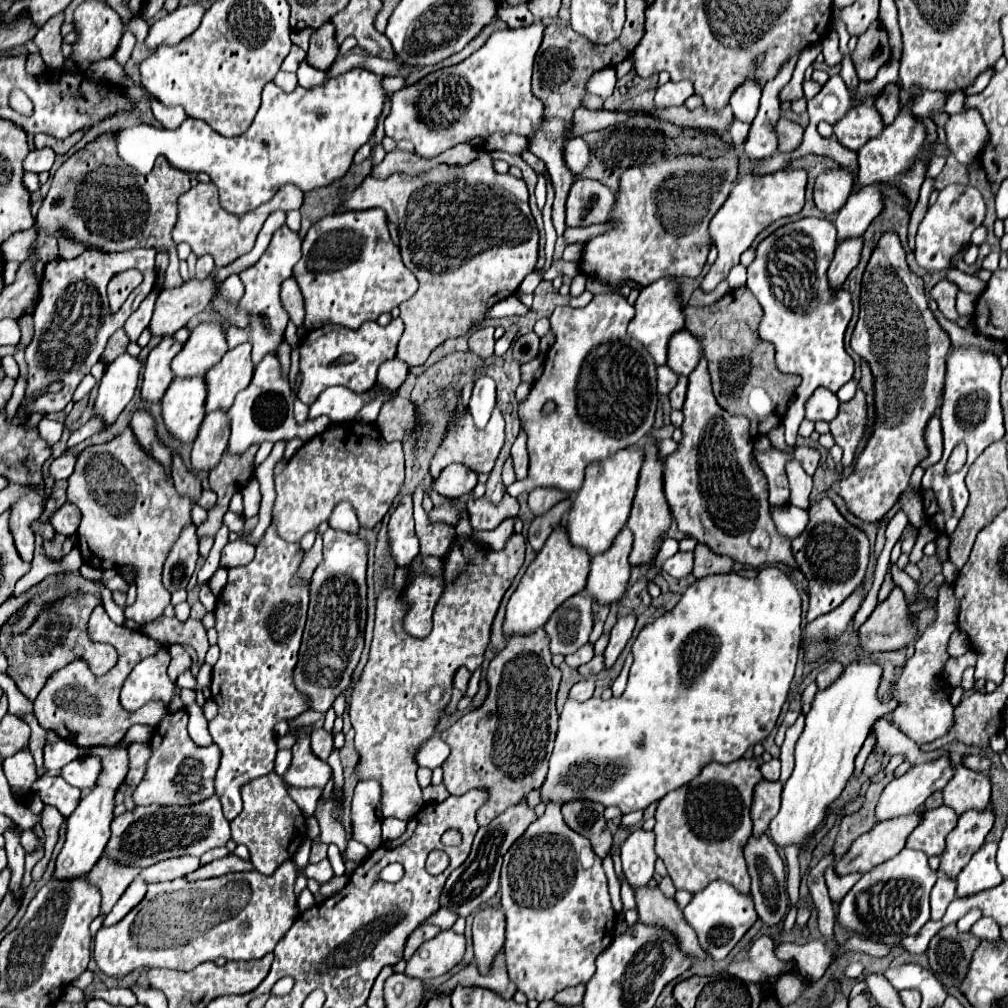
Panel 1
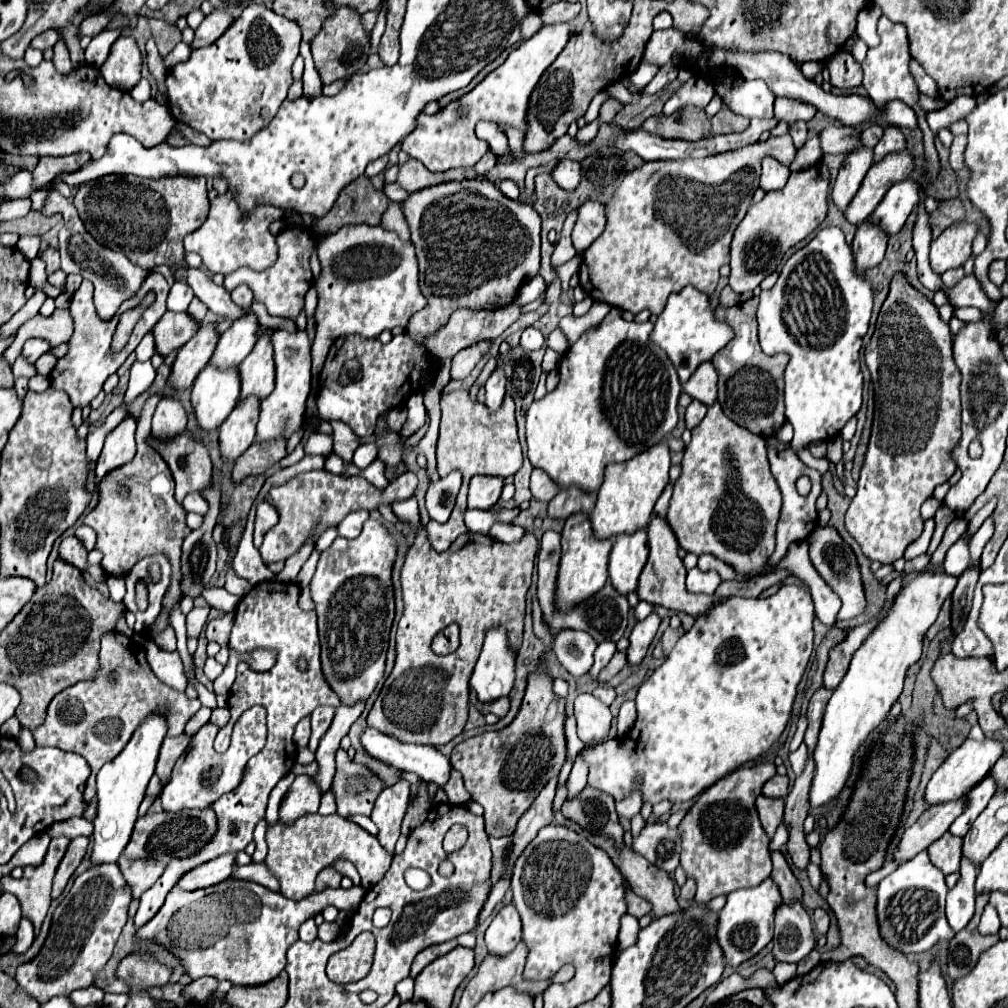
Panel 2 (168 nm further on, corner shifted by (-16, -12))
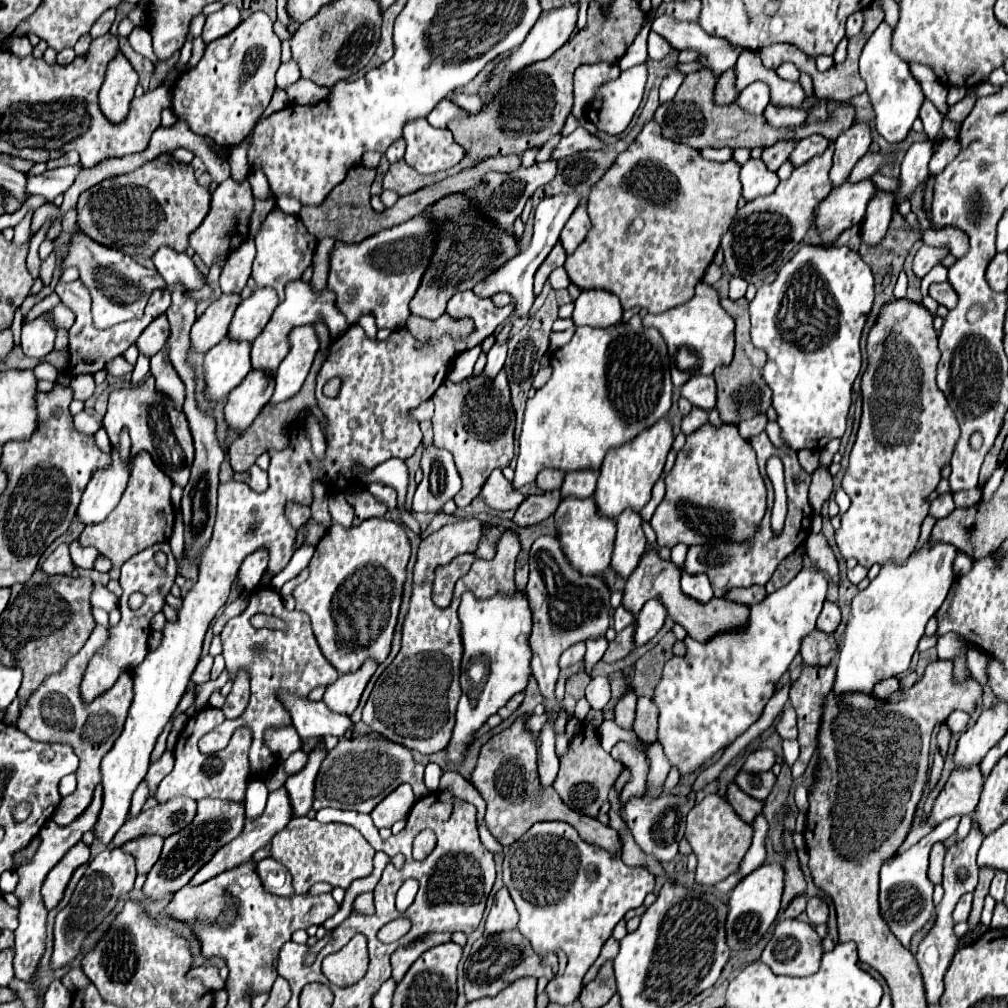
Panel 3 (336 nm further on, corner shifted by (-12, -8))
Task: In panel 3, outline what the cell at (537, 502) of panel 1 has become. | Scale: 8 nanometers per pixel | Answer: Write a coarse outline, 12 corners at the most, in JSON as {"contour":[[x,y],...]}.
{"contour":[[598,471],[566,473],[562,497],[592,497]]}

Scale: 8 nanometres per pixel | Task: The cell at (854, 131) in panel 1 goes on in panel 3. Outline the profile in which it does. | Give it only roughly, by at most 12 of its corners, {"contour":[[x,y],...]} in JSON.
{"contour":[[806,137],[792,149],[788,161],[794,167],[824,153],[826,137]]}

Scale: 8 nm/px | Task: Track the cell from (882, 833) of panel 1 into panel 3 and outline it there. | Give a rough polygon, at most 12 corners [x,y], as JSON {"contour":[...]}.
{"contour":[[956,767],[928,823],[970,815],[980,799],[980,767]]}

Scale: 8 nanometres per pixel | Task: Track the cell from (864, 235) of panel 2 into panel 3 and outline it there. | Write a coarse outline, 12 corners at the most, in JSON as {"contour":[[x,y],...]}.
{"contour":[[878,191],[862,221],[862,241],[876,245],[886,235],[896,197]]}

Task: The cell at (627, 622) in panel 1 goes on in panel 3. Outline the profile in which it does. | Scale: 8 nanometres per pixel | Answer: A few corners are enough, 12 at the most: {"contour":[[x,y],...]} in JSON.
{"contour":[[646,601],[638,613],[636,647],[648,643],[664,625],[666,607]]}

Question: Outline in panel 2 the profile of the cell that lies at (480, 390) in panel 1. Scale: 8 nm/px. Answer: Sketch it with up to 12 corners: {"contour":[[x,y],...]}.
{"contour":[[496,369],[486,381],[486,405],[498,411],[506,395],[506,377]]}

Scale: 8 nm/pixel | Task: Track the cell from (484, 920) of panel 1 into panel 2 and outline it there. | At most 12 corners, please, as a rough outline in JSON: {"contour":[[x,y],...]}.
{"contour":[[506,905],[486,929],[492,955],[506,955],[522,939],[514,905]]}

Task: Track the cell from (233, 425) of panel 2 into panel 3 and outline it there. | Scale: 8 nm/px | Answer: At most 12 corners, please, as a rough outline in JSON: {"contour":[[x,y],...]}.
{"contour":[[250,371],[228,395],[228,425],[248,429],[270,401],[272,375]]}

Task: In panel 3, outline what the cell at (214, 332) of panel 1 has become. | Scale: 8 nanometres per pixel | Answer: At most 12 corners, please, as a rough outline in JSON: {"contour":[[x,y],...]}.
{"contour":[[256,289],[230,323],[228,337],[254,341],[266,327],[278,295]]}

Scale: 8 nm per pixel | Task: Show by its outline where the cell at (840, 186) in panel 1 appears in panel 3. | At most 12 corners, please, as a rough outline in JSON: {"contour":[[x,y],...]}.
{"contour":[[856,121],[834,141],[834,187],[848,179],[872,143],[870,123]]}

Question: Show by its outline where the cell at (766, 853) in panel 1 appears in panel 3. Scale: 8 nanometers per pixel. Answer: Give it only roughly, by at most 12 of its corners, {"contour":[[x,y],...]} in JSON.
{"contour":[[798,919],[778,921],[762,961],[776,975],[820,969],[822,937]]}

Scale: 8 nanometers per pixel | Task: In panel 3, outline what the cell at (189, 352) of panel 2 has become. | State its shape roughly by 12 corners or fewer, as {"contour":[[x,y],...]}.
{"contour":[[222,295],[192,325],[190,341],[206,353],[226,337],[242,299]]}

